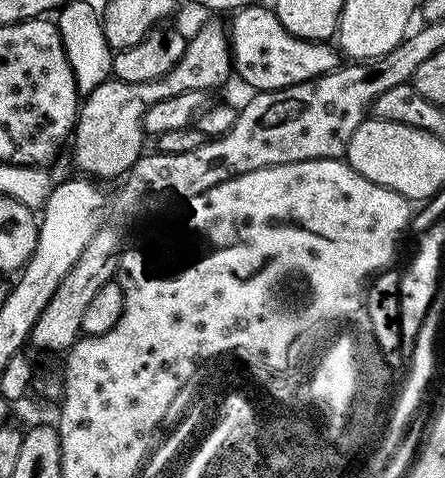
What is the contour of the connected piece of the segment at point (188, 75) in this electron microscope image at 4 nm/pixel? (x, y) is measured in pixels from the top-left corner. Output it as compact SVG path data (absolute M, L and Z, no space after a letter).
M212 16L209 22L204 22L200 26L200 31L197 32L193 38L189 37L187 41L184 43L184 55L182 56L182 60L178 60L178 64L174 64L174 68L170 70L166 74L166 76L162 76L158 80L150 80L149 82L127 82L126 80L122 80L121 78L115 76L109 76L105 82L102 84L98 84L94 88L94 92L90 92L80 103L80 113L76 116L76 129L74 131L74 137L70 142L70 150L72 146L72 158L76 161L76 166L81 175L87 176L89 179L93 180L103 180L102 178L118 178L118 180L123 179L125 175L128 174L132 166L136 161L140 158L141 154L145 153L146 146L144 146L144 141L146 141L146 135L144 133L144 117L146 116L146 108L150 108L150 104L154 104L158 100L167 100L170 96L178 96L181 92L194 92L195 90L206 90L209 92L215 92L219 86L224 86L228 82L228 77L233 77L234 67L232 64L232 47L230 45L230 34L226 29L225 23L224 26L219 22L219 17Z

